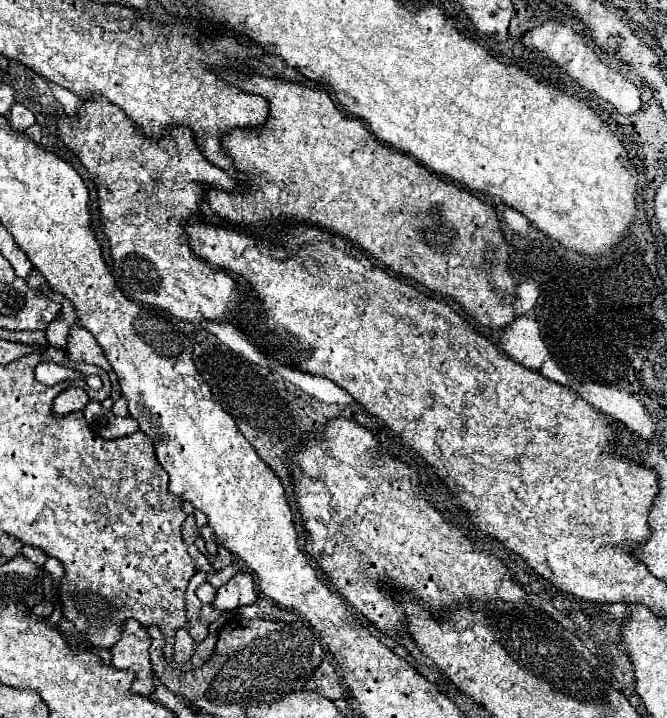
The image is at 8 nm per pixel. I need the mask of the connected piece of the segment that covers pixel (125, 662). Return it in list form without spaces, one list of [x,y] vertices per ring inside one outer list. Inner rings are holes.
[[[128,620],[120,642],[114,644],[114,648],[110,650],[112,664],[116,668],[120,670],[132,668],[136,672],[136,680],[132,688],[136,694],[142,694],[142,696],[152,696],[156,690],[156,678],[150,664],[150,656],[148,656],[150,642],[152,638],[140,622]]]

